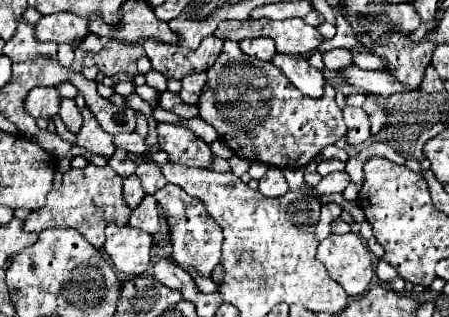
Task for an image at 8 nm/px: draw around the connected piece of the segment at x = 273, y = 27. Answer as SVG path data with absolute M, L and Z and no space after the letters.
M300 18L268 22L262 30L262 36L272 38L276 42L276 50L280 54L290 54L290 56L312 52L324 42L318 28L308 26Z

